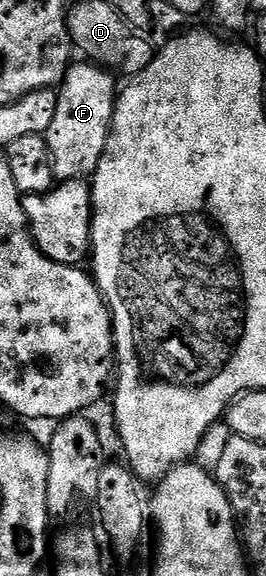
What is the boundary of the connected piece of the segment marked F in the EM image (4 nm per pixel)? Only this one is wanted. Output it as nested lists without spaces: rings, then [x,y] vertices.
[[[93,62],[78,63],[71,63],[57,89],[56,115],[52,118],[52,126],[48,126],[44,133],[52,154],[55,177],[62,182],[93,177],[108,146],[110,127],[120,95],[119,81],[111,71]]]

